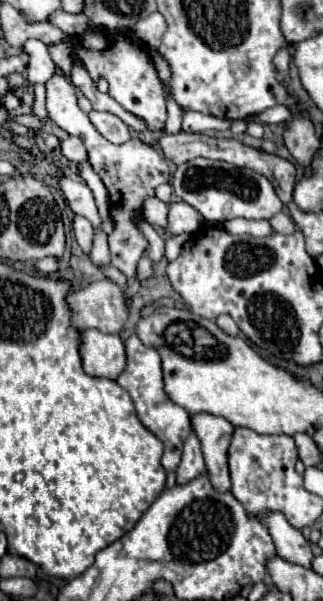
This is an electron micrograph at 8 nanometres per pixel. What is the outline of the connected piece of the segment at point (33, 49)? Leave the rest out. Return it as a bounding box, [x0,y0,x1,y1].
[21,38,55,105]

